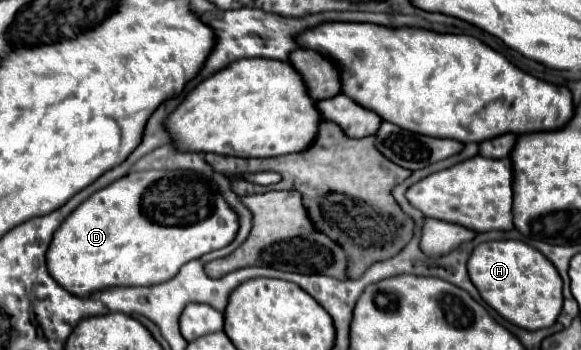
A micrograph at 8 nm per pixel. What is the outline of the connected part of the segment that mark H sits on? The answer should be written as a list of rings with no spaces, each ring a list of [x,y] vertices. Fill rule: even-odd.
[[[486,241],[474,247],[468,275],[480,297],[508,323],[526,331],[552,327],[562,309],[562,279],[556,267],[534,247],[522,241]]]

